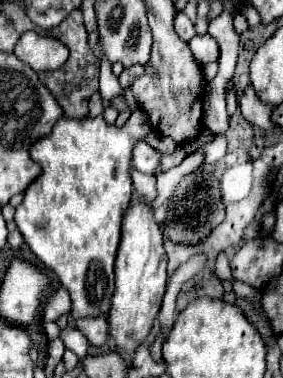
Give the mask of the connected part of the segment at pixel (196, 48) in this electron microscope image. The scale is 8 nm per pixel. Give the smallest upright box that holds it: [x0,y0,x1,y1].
[189,33,219,65]

